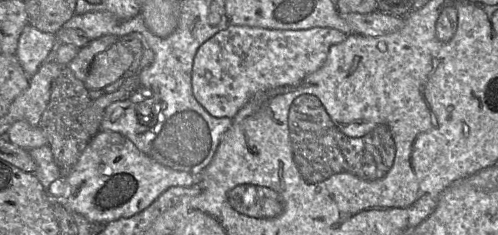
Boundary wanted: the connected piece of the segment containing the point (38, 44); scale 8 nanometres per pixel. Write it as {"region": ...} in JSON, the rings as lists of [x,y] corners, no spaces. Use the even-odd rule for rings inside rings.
{"region":[[[30,24],[24,27],[16,56],[28,77],[33,76],[47,61],[55,43],[55,34],[41,32]]]}

